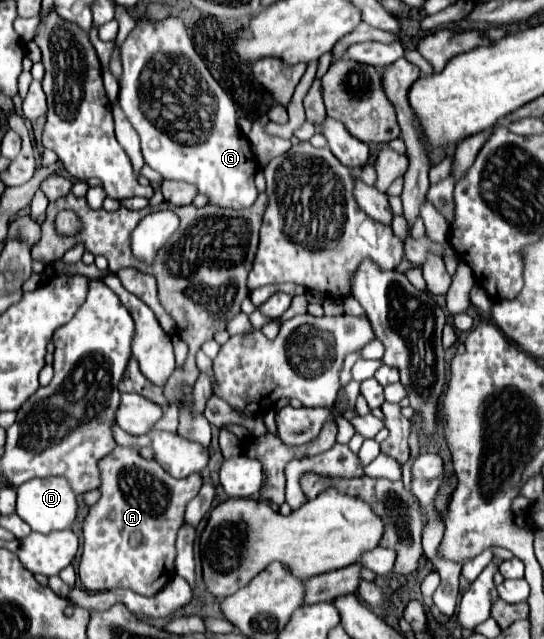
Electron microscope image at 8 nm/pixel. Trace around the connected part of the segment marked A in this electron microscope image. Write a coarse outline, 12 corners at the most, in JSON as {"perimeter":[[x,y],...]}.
{"perimeter":[[134,448],[102,458],[84,520],[86,590],[156,596],[200,472]]}

